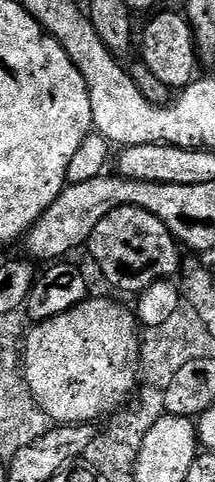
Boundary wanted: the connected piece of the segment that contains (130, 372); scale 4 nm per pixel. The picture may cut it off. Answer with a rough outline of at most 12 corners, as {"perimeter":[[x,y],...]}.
{"perimeter":[[90,297],[24,336],[57,425],[112,416],[141,367],[136,314]]}

